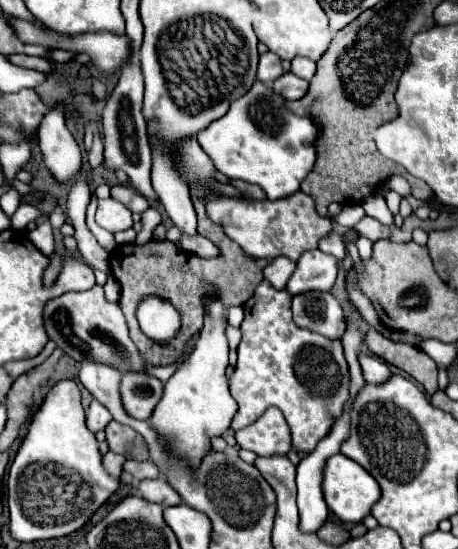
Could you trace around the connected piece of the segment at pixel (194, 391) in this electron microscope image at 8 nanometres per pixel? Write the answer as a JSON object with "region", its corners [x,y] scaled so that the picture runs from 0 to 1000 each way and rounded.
{"region":[[[472,528],[445,543],[450,572],[445,597],[428,634],[410,656],[402,656],[376,689],[358,699],[358,721],[345,732],[332,761],[323,765],[358,798],[358,805],[415,849],[432,849],[437,834],[459,820],[459,798],[480,794],[502,780],[502,769],[520,747],[515,729],[498,714],[493,670],[498,670],[498,616],[493,616],[493,568],[498,557],[472,539]]]}

